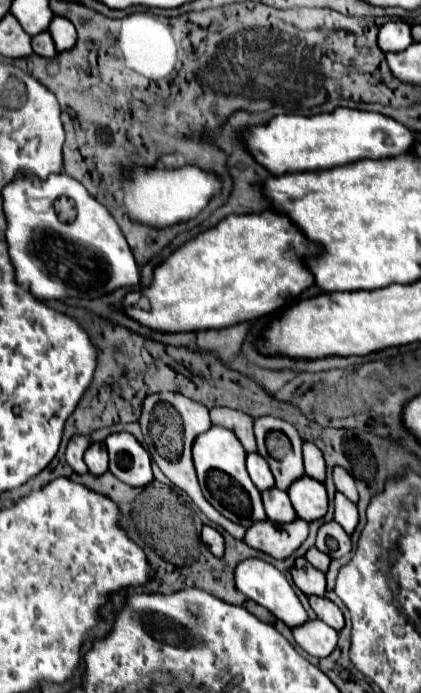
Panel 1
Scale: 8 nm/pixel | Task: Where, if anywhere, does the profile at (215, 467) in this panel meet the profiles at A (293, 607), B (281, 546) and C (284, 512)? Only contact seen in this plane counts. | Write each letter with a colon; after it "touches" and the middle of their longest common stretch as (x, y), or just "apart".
A: apart
B: touches (256, 522)
C: touches (263, 505)

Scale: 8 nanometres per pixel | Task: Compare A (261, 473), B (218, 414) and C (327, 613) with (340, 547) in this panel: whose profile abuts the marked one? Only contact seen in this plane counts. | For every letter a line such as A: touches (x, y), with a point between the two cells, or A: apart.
A: apart
B: apart
C: apart

